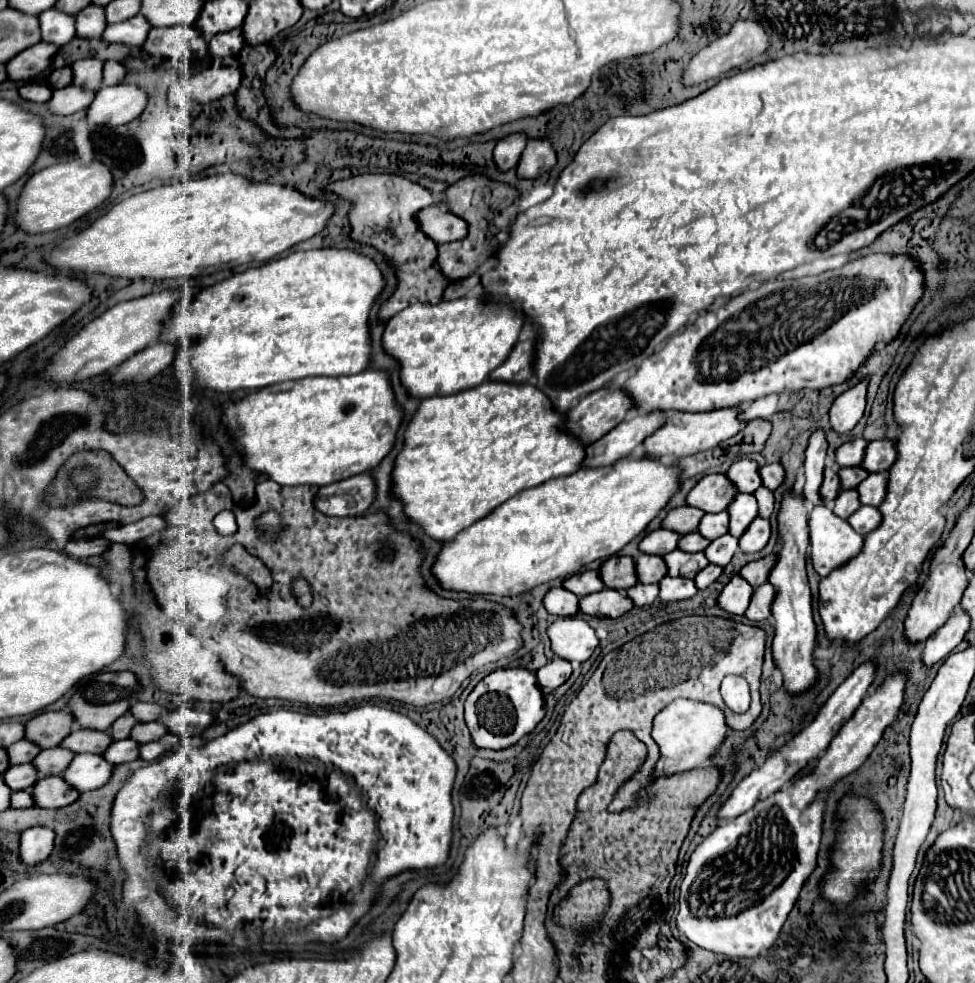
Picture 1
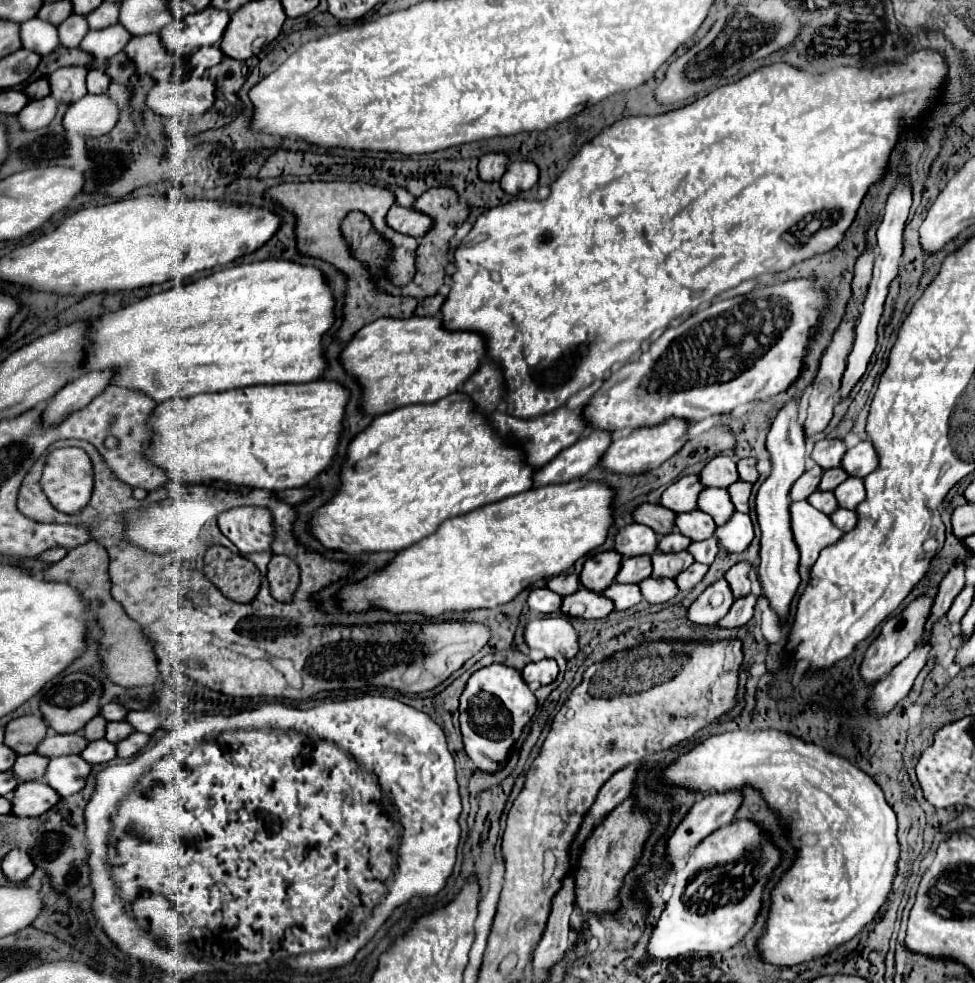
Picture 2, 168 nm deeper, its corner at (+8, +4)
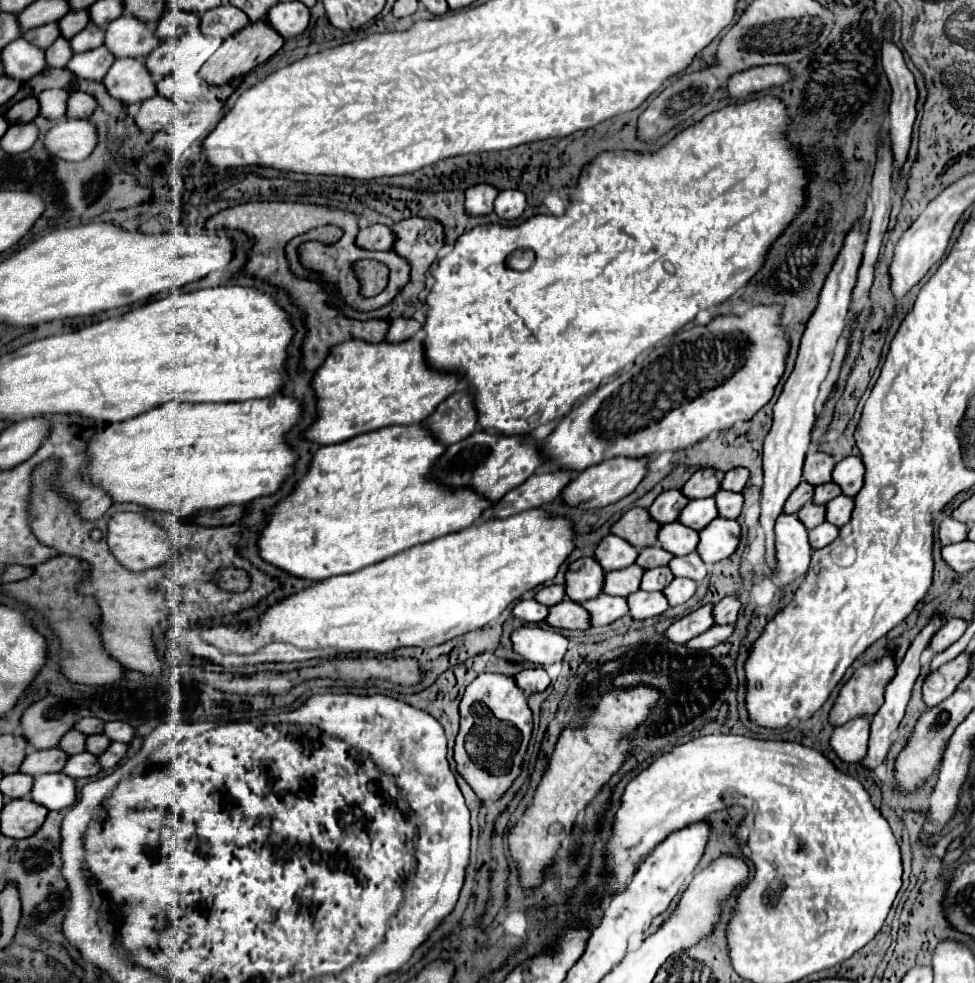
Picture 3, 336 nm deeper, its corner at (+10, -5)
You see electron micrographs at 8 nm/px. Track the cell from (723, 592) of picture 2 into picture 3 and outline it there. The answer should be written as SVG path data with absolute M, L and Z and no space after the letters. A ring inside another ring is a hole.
M701 606L699 610L679 618L677 622L673 622L667 630L665 630L665 636L669 642L673 644L685 644L687 640L695 638L697 634L709 630L713 626L713 616L711 616L711 610L713 606Z

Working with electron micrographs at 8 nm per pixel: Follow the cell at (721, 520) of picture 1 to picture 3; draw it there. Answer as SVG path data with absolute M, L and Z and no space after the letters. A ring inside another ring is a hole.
M673 522L669 526L661 526L659 534L659 544L663 550L671 552L673 556L685 556L691 554L699 542L699 534L681 522Z

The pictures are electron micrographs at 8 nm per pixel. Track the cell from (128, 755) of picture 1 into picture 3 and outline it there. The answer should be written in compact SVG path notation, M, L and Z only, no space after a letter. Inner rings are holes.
M81 752L75 756L69 756L69 762L65 764L63 774L71 776L71 778L87 778L87 776L95 776L101 770L97 756L89 754L89 752Z

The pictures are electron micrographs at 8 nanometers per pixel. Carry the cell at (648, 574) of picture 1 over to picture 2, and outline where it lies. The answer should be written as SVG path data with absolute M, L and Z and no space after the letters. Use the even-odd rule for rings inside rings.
M639 555L623 559L621 571L617 573L619 583L641 583L643 579L651 577L651 555Z

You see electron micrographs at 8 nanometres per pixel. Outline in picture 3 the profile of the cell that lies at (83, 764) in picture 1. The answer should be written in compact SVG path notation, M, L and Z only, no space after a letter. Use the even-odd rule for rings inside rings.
M63 772L35 776L31 800L47 806L47 810L69 808L75 802L75 780Z

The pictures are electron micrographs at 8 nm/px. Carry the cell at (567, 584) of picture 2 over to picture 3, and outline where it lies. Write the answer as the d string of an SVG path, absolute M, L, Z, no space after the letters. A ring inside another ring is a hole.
M545 586L535 594L535 600L541 602L543 606L553 606L565 598L565 588L563 586Z

